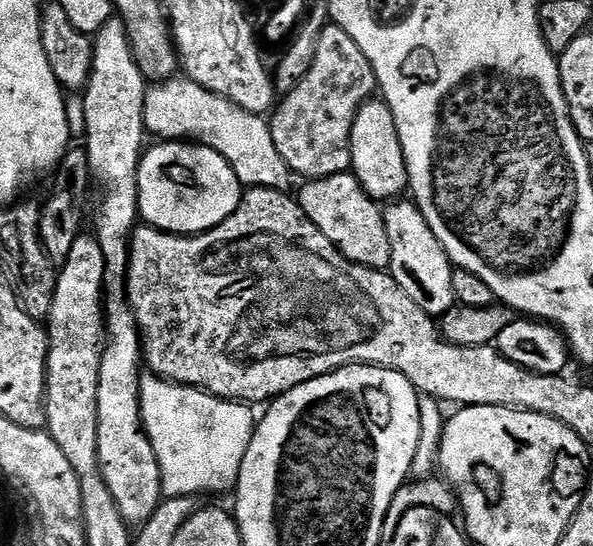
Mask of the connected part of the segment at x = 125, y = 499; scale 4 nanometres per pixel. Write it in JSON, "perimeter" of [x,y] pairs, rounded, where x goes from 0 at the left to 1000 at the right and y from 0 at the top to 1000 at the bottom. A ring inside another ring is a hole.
{"perimeter":[[[189,31],[180,38],[157,66],[155,77],[159,103],[152,147],[145,150],[137,185],[145,223],[142,271],[152,297],[152,319],[157,333],[172,341],[172,357],[179,363],[165,386],[162,436],[179,480],[175,599],[182,608],[182,634],[172,652],[165,692],[165,857],[207,954],[214,962],[238,962],[263,940],[277,912],[263,822],[256,822],[256,808],[239,777],[243,630],[212,538],[219,440],[236,401],[233,300],[243,282],[239,247],[246,240],[250,148],[229,119],[218,57],[204,33]]]}

